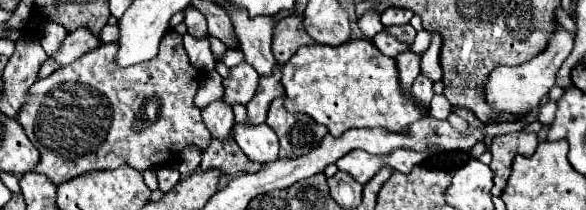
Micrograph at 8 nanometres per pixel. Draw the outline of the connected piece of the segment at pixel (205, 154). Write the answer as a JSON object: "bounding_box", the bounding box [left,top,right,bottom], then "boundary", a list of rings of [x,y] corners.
{"bounding_box":[200,131,262,175],"boundary":[[[230,131],[232,137],[226,141],[212,139],[208,149],[202,151],[202,163],[200,169],[220,169],[224,175],[236,175],[240,171],[254,173],[261,169],[262,164],[248,161],[248,157],[240,151],[240,147],[234,141],[234,131]]]}

